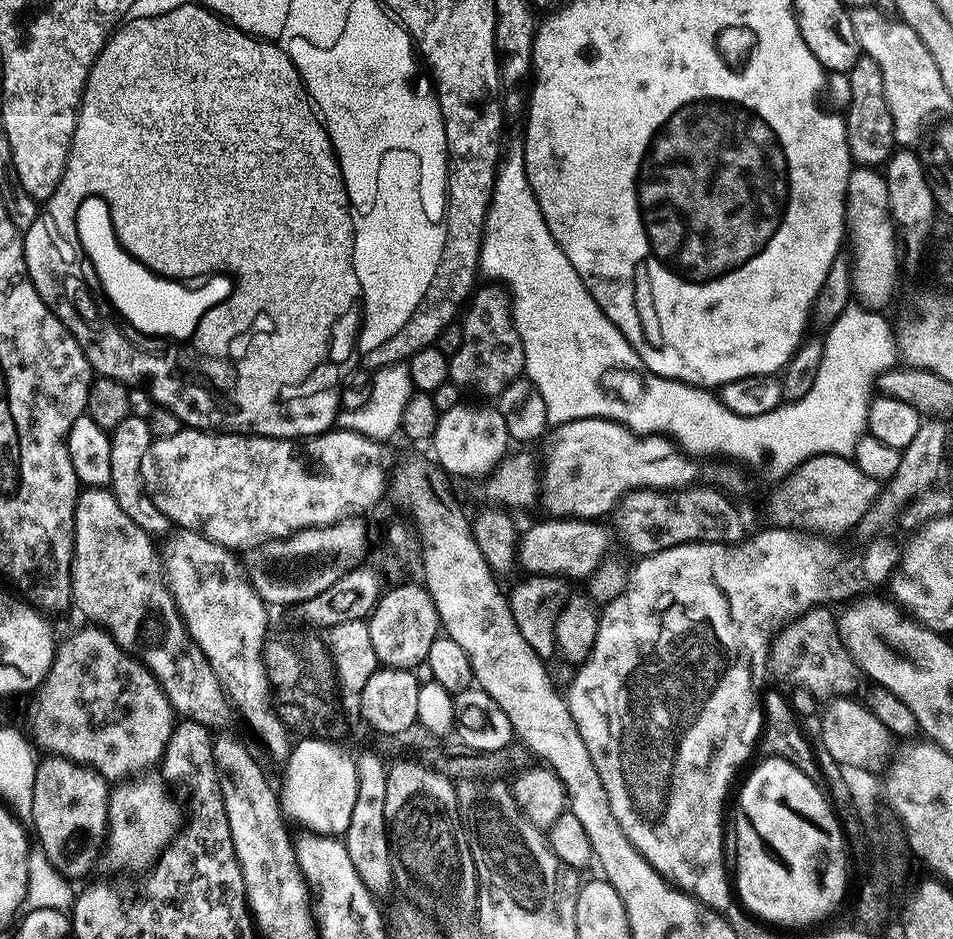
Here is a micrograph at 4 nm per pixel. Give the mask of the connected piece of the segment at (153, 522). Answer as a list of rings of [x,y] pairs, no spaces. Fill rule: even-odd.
[[[131,415],[122,418],[122,422],[118,422],[118,426],[111,429],[110,435],[110,491],[114,494],[118,506],[122,506],[122,510],[126,510],[132,521],[149,536],[156,538],[159,537],[159,532],[167,533],[170,521],[145,488],[142,478],[142,458],[154,439],[147,419]]]

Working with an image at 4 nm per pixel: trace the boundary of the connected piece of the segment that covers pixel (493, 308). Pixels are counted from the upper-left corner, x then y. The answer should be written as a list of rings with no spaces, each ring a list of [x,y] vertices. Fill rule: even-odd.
[[[481,283],[463,313],[462,346],[458,346],[450,358],[448,375],[451,383],[457,384],[465,393],[496,398],[511,383],[521,379],[524,372],[524,347],[516,324],[512,321],[512,301],[509,296],[507,287],[499,283]]]

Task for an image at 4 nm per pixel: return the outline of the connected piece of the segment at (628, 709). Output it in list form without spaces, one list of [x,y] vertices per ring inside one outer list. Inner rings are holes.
[[[768,526],[758,536],[745,539],[741,544],[683,544],[656,552],[652,556],[637,559],[636,569],[632,568],[630,579],[617,597],[606,604],[599,617],[596,640],[588,654],[583,658],[581,667],[566,691],[568,709],[594,758],[598,778],[606,786],[606,798],[610,798],[610,810],[618,818],[618,826],[630,838],[630,842],[662,874],[669,884],[687,892],[695,900],[724,914],[734,904],[734,884],[730,879],[730,868],[724,865],[724,799],[728,796],[728,787],[736,776],[736,771],[757,751],[765,720],[762,707],[762,689],[764,675],[770,672],[770,637],[774,630],[781,627],[782,621],[791,622],[816,604],[828,604],[831,600],[840,600],[848,592],[848,580],[840,576],[836,584],[827,586],[823,581],[830,576],[840,575],[844,568],[840,565],[840,552],[831,539],[819,534],[805,534],[800,530],[791,530],[779,526]]]

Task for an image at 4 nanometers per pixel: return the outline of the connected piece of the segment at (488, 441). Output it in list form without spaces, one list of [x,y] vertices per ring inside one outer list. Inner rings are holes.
[[[462,402],[438,417],[437,428],[432,437],[435,459],[449,475],[487,475],[504,459],[509,451],[511,437],[506,422],[497,407],[468,406]]]

